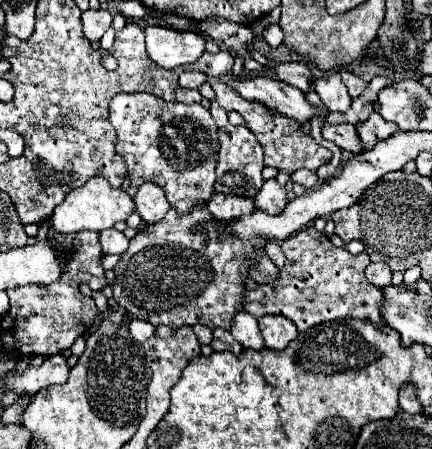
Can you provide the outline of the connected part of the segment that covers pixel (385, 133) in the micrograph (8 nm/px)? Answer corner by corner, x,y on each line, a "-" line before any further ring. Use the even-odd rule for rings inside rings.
371,112
371,116
357,124
357,132
359,132
359,138
363,142
363,148
373,148
377,142
389,138
393,132
397,132
395,124
391,122
385,122
377,112

